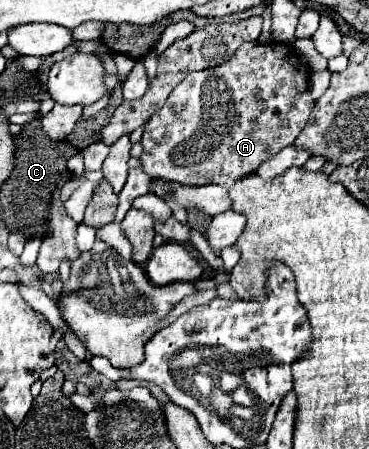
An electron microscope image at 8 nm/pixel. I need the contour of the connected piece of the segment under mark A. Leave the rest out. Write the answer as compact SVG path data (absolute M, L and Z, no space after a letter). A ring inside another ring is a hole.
M245 41L237 51L235 55L225 61L223 65L217 65L217 67L211 67L211 69L203 69L203 71L195 71L195 73L189 73L179 85L177 89L171 91L169 99L165 101L165 105L143 125L143 137L141 137L141 145L143 145L143 153L139 157L141 161L141 167L143 171L149 175L149 177L157 177L157 179L165 179L165 181L175 181L175 183L181 183L181 185L209 185L209 183L215 183L215 185L221 185L221 187L231 187L235 179L247 175L247 173L253 173L255 169L259 169L259 165L263 161L267 161L267 157L273 157L277 155L283 147L287 145L293 145L293 141L297 139L297 135L303 131L303 127L307 125L307 119L311 115L311 109L315 107L315 99L311 97L311 91L309 91L309 73L305 69L301 69L301 61L299 57L295 55L295 49L289 45L289 43L259 43L259 41Z

